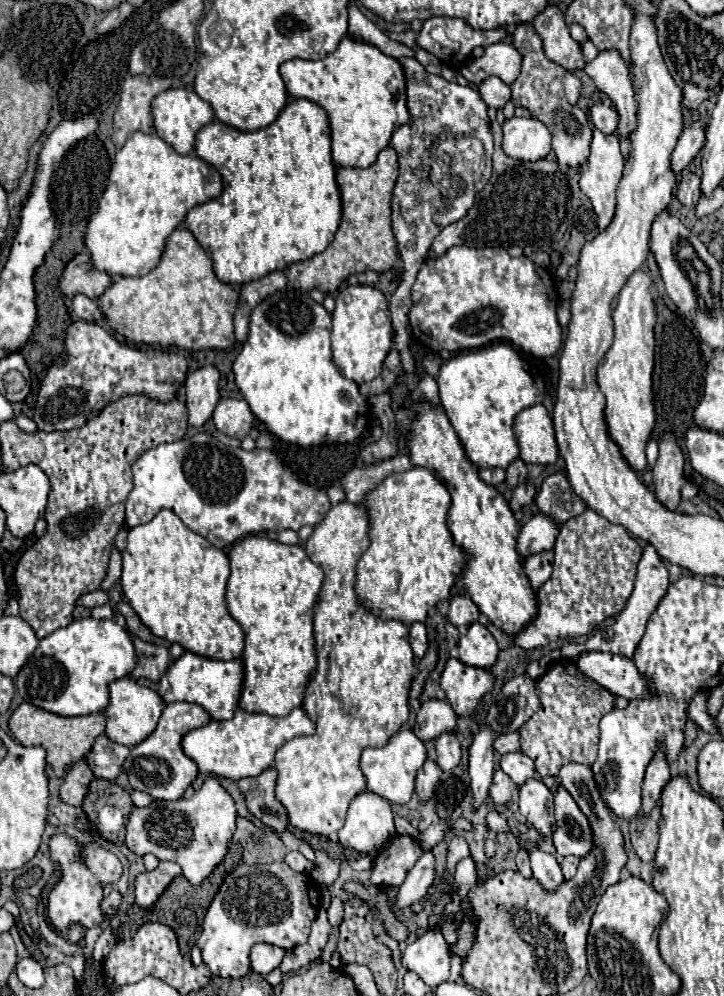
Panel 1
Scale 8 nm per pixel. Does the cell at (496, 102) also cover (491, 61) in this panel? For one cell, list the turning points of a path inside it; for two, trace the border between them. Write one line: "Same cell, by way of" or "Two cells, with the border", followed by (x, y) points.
Two cells, with the border (478, 85), (488, 76), (497, 76), (502, 82), (511, 85)

